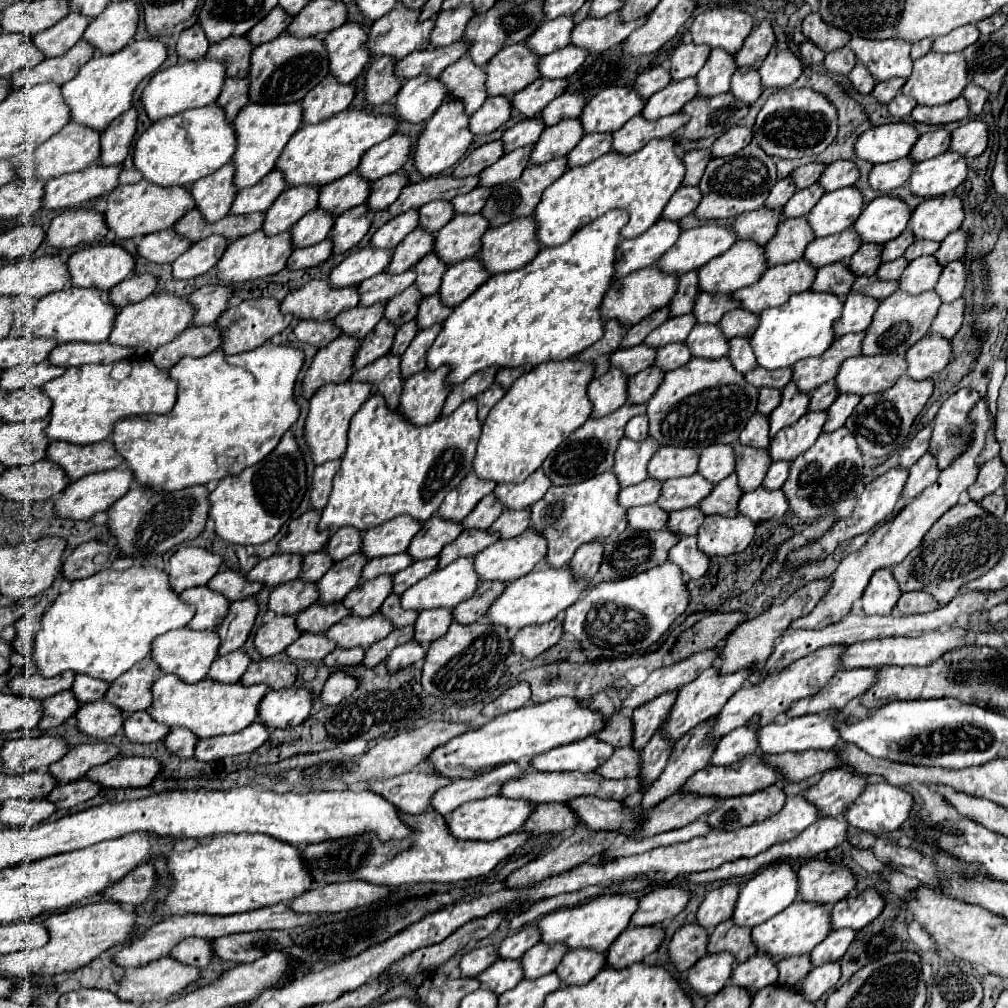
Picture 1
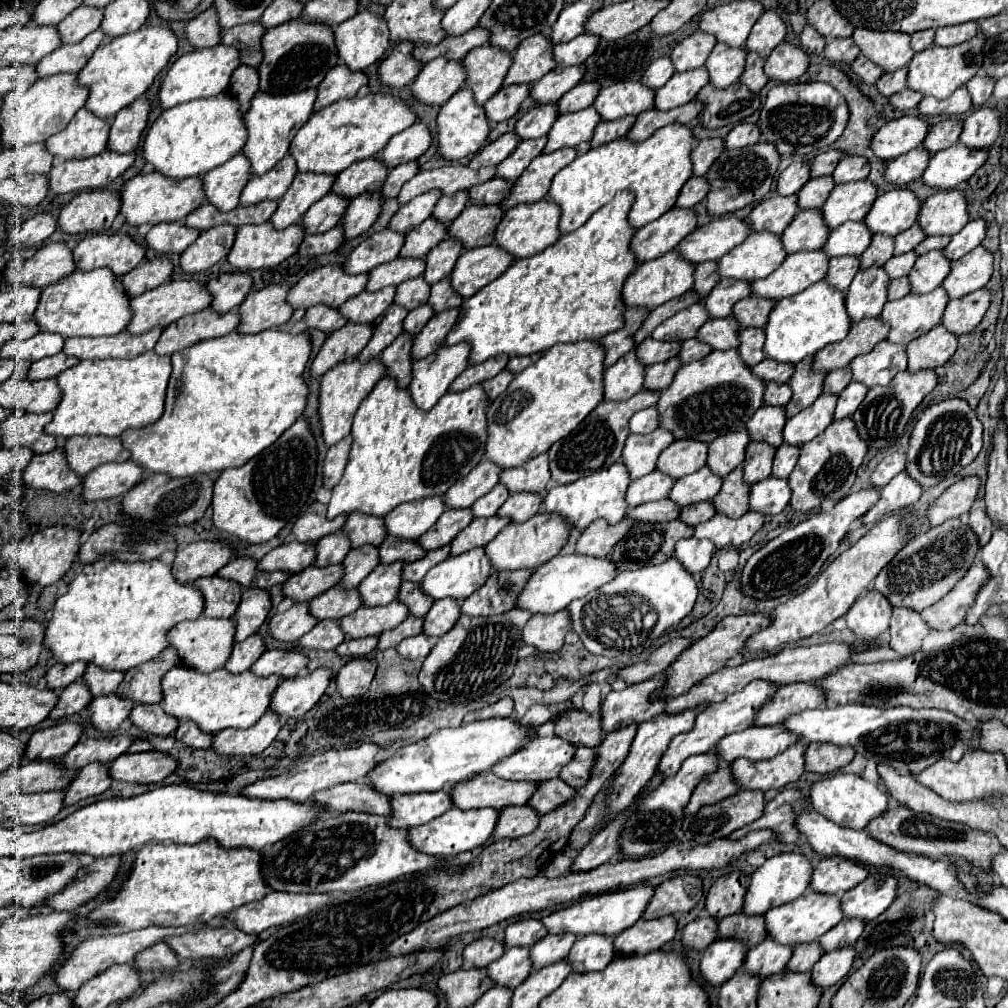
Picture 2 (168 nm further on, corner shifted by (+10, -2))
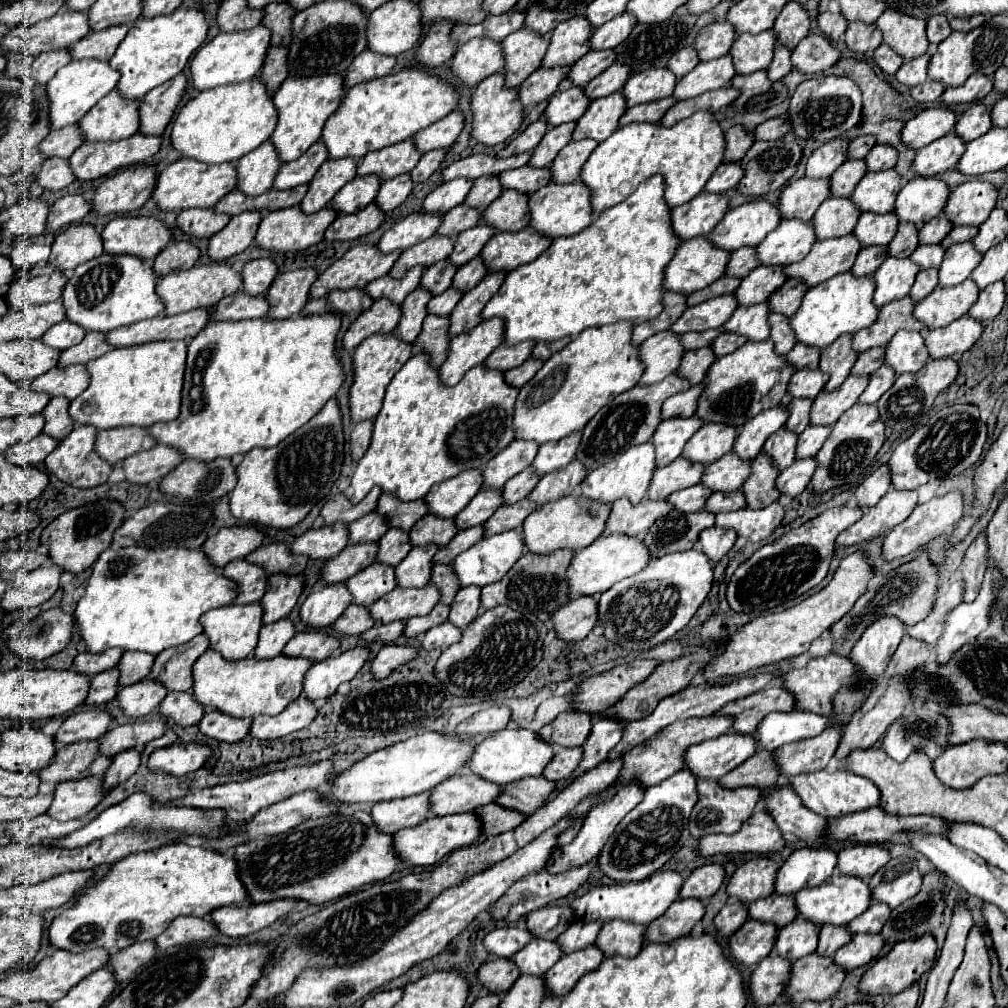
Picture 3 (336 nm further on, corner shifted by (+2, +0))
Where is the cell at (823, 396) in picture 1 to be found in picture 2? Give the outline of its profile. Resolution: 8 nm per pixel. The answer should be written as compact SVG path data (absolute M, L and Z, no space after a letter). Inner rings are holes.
M844 367L844 369L838 369L838 371L832 371L832 373L828 373L826 375L826 379L824 379L824 393L834 393L834 395L838 395L840 391L844 391L844 387L850 383L850 379L852 379L852 373L850 373L850 369L848 367Z

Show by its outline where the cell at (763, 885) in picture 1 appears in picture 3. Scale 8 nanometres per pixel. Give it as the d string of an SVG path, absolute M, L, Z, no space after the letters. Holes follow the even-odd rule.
M804 847L794 851L776 875L778 895L792 895L800 889L820 885L828 879L838 863L836 851L830 847Z

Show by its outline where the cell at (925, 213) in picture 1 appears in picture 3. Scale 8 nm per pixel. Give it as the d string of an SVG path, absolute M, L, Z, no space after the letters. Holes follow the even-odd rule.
M966 181L958 185L948 203L944 213L954 225L980 225L988 219L990 211L996 207L998 187L988 181Z

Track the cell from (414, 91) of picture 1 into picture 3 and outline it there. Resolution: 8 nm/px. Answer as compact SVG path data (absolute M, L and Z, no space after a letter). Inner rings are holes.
M476 37L460 45L452 63L454 75L464 85L476 85L482 79L490 77L492 73L500 71L502 67L504 67L502 43L486 39L486 37L482 39Z

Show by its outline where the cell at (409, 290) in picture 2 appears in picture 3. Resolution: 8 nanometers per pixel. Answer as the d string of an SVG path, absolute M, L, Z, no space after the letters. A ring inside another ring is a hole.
M450 259L438 261L438 263L434 263L434 267L426 269L420 285L424 289L428 289L432 295L438 295L452 285L452 277L456 271L458 271L458 267L454 267L454 263L450 263Z

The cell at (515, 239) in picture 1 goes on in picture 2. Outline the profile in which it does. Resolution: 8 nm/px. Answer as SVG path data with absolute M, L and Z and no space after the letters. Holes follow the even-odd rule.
M542 199L536 203L524 203L524 205L516 205L512 209L508 209L496 229L496 237L494 243L500 245L504 251L508 251L512 257L516 259L524 259L528 255L536 255L542 249L546 249L548 245L552 245L558 237L558 219L560 219L560 209L558 205Z

